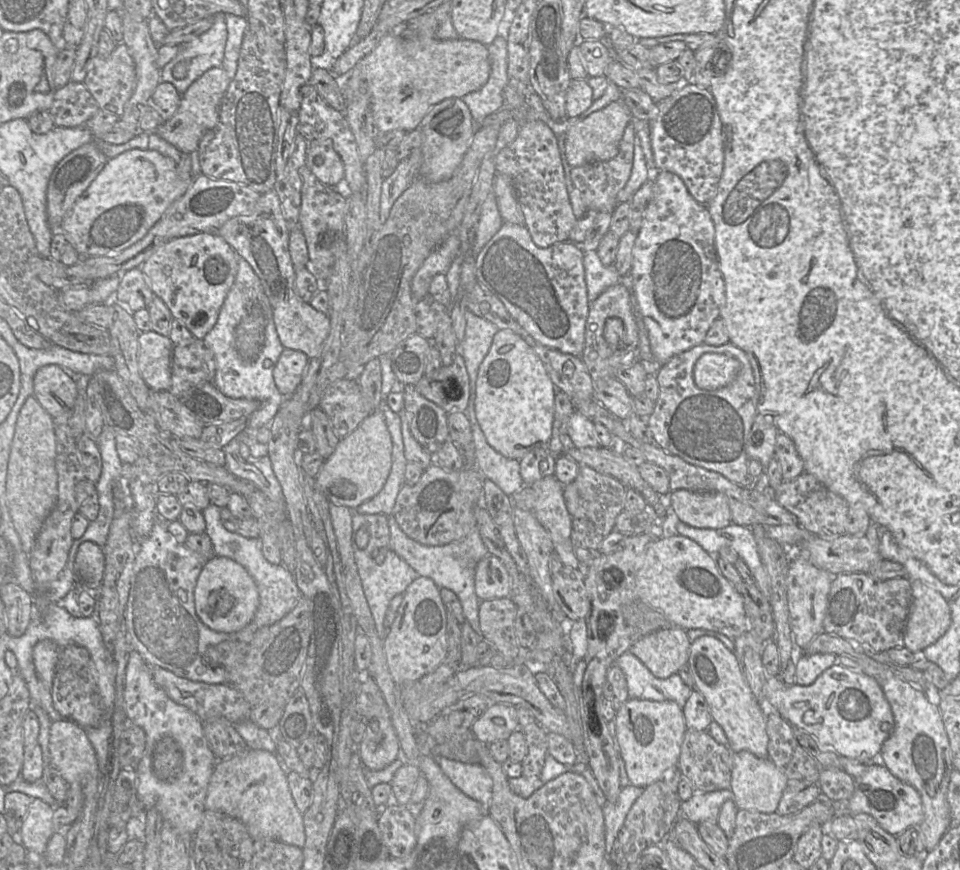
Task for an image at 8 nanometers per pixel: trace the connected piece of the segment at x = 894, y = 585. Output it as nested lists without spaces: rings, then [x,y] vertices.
[[[842,573],[832,578],[823,629],[847,640],[859,642],[876,653],[904,647],[905,625],[912,601],[908,578],[879,581],[868,573]]]

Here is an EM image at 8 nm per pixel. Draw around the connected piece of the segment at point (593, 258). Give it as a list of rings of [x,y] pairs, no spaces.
[[[597,251],[583,253],[583,267],[589,302],[596,300],[610,286],[622,282],[615,266],[603,265]]]

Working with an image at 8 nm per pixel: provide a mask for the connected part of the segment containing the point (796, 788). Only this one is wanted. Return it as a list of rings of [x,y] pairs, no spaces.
[[[788,780],[776,812],[779,815],[795,814],[817,800],[820,795],[819,781]]]

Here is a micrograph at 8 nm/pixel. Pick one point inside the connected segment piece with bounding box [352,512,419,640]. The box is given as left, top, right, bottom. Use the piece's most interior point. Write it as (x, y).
(383, 574)

